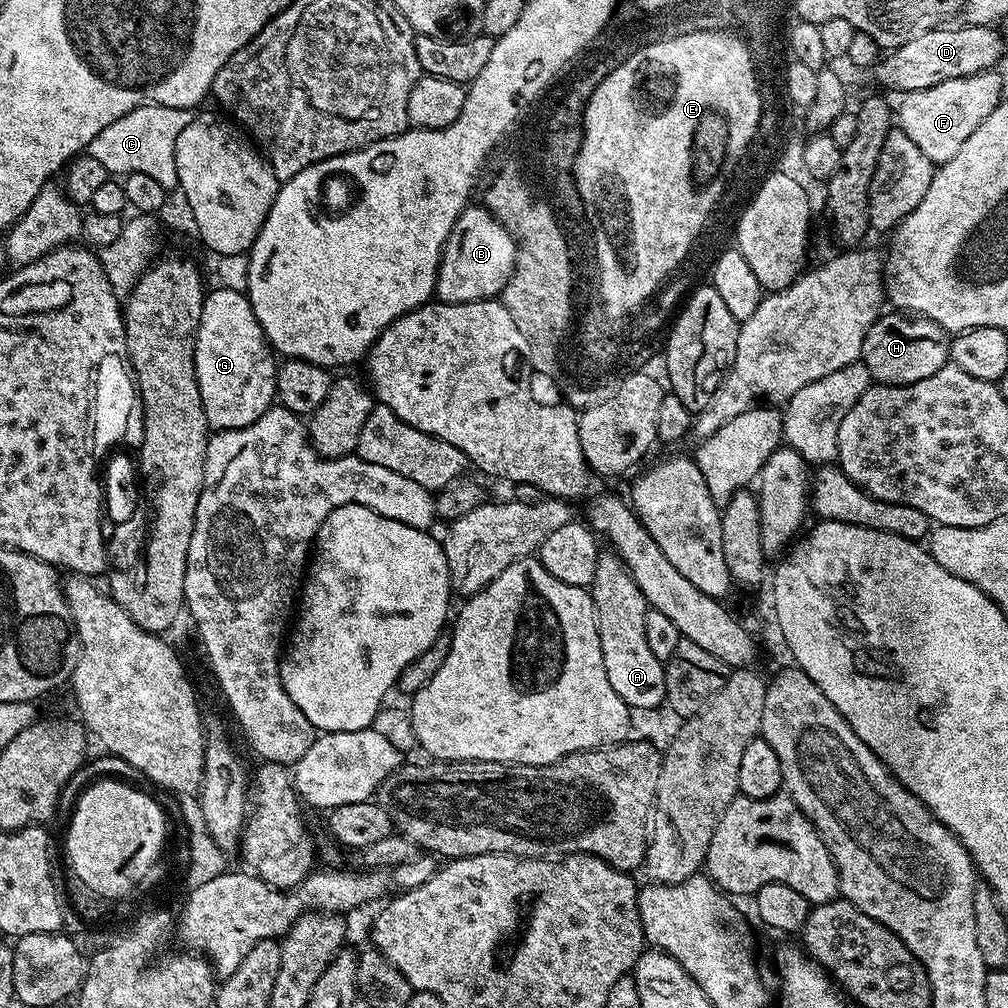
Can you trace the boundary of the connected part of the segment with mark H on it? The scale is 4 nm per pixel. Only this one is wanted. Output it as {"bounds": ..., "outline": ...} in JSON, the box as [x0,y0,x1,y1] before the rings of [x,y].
{"bounds":[860,310,950,384],"outline":[[[892,310],[881,315],[870,326],[862,342],[860,360],[868,368],[873,381],[881,384],[913,384],[922,378],[930,378],[950,360],[950,336],[938,322],[924,316],[905,314]]]}

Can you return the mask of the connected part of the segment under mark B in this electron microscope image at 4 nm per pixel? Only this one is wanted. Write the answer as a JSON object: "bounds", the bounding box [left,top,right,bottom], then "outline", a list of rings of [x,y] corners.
{"bounds":[435,206,517,304],"outline":[[[469,206],[454,222],[440,255],[440,269],[436,275],[435,299],[441,304],[461,304],[499,297],[516,270],[517,240],[507,232],[503,220],[497,219],[483,206]]]}

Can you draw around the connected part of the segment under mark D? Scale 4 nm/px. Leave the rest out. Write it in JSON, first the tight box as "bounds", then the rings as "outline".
{"bounds":[870,25,1004,94],"outline":[[[963,25],[957,26],[958,28],[948,28],[949,26],[937,26],[931,28],[928,32],[923,32],[922,34],[918,34],[914,38],[910,38],[905,42],[905,44],[901,44],[898,48],[893,48],[887,54],[881,55],[880,59],[876,61],[875,64],[872,65],[870,69],[870,75],[873,76],[874,79],[877,80],[878,83],[881,84],[884,88],[897,88],[897,93],[903,94],[905,92],[913,92],[914,90],[926,90],[930,86],[938,86],[938,82],[946,82],[950,78],[966,78],[970,74],[978,74],[979,72],[986,72],[997,67],[996,63],[999,62],[1000,59],[1004,56],[1004,40],[999,36],[995,31],[997,30],[995,27],[988,27],[986,25]]]}

